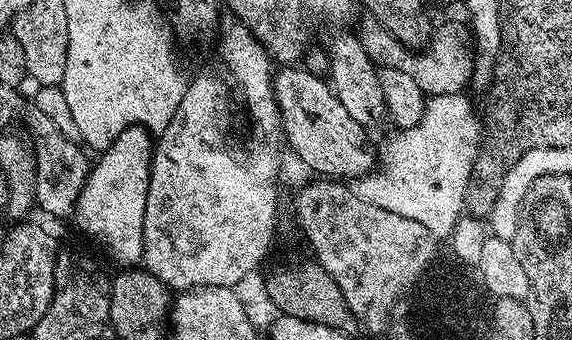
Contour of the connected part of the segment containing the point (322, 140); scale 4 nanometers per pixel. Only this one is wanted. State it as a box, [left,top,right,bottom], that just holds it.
[274,64,377,180]

